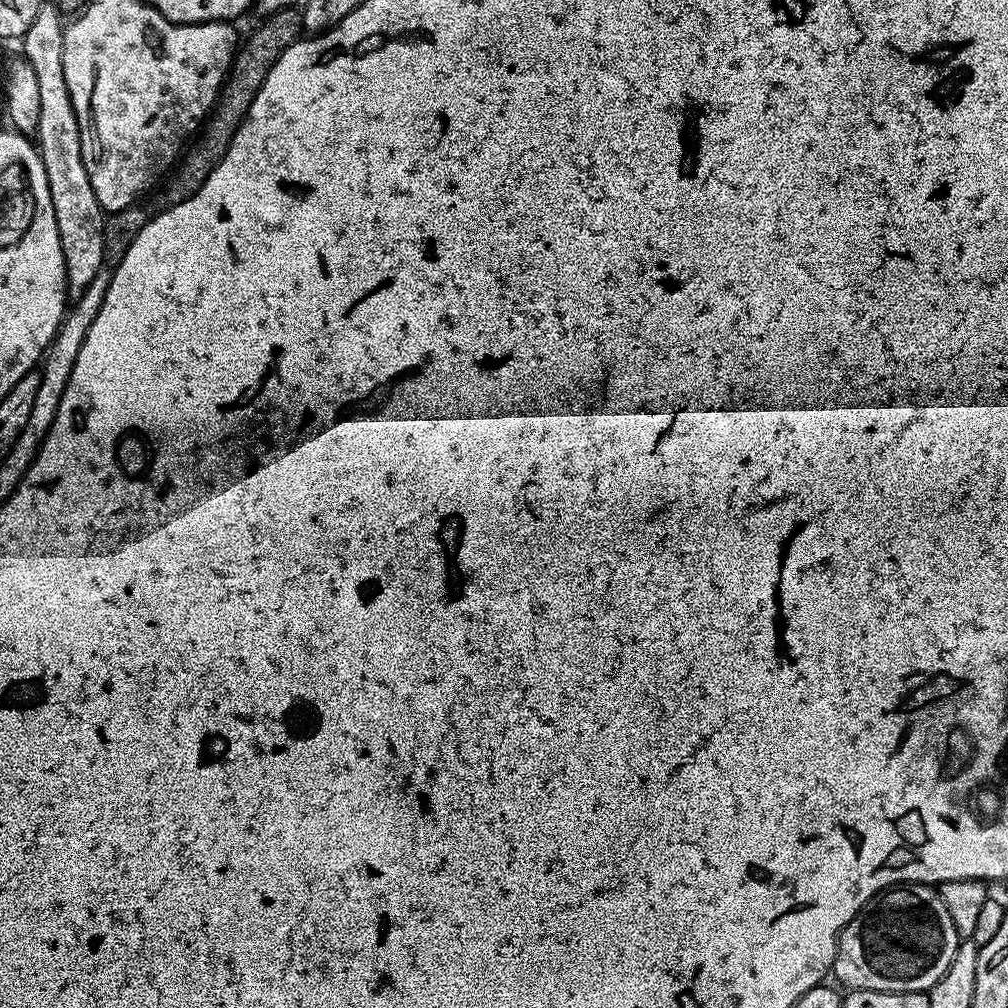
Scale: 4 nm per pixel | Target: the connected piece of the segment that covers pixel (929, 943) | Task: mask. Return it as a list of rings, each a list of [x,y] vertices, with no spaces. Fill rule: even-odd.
[[[901,884],[877,892],[864,904],[864,909],[840,932],[836,946],[836,961],[831,975],[837,976],[845,989],[882,990],[883,992],[927,992],[946,974],[961,941],[954,930],[939,891],[927,884]]]

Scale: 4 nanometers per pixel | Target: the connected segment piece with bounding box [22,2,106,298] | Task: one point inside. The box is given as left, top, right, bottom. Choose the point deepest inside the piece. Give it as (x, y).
(80, 218)

